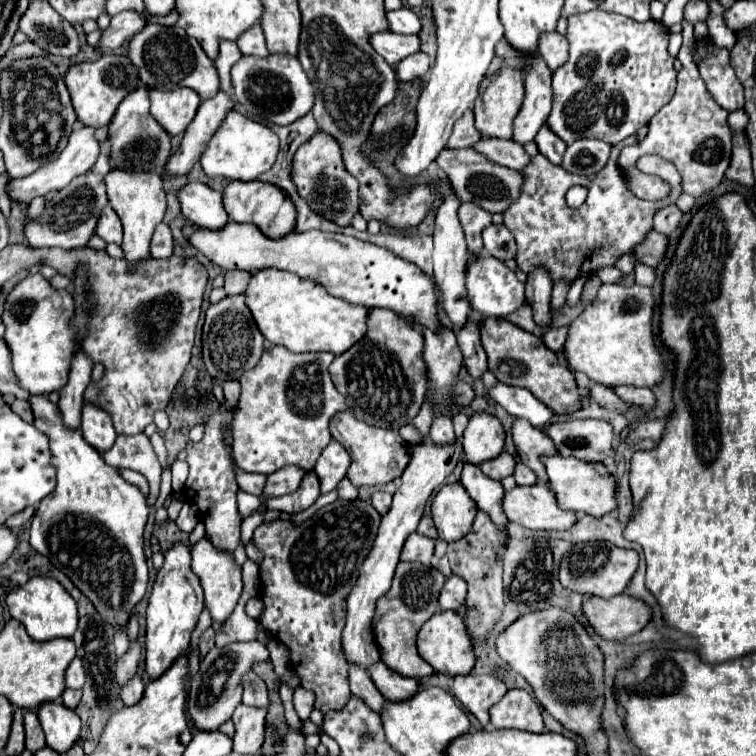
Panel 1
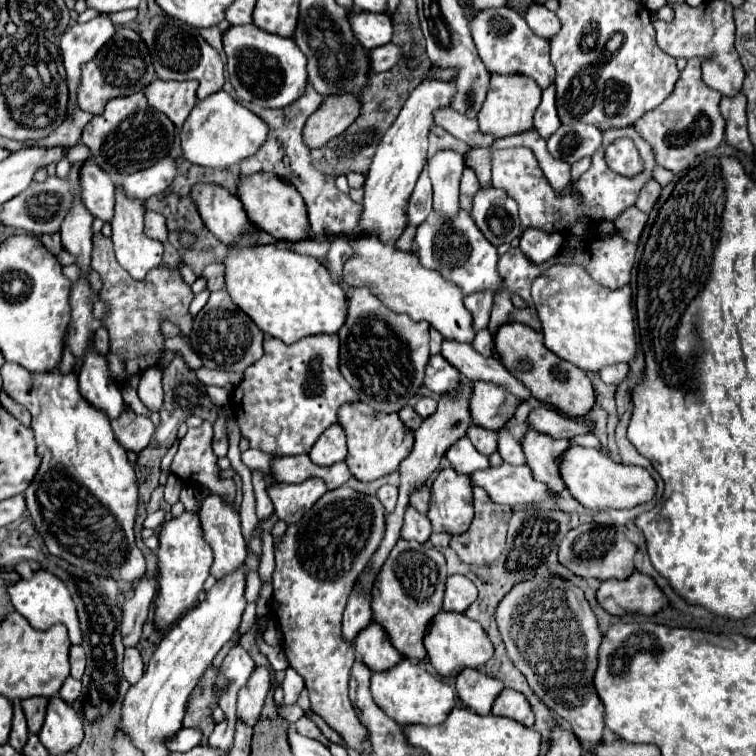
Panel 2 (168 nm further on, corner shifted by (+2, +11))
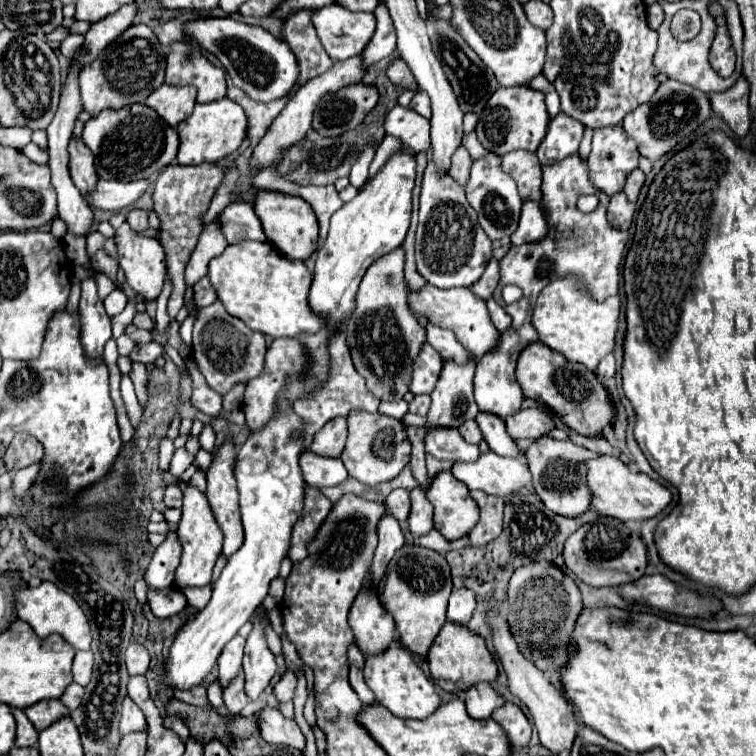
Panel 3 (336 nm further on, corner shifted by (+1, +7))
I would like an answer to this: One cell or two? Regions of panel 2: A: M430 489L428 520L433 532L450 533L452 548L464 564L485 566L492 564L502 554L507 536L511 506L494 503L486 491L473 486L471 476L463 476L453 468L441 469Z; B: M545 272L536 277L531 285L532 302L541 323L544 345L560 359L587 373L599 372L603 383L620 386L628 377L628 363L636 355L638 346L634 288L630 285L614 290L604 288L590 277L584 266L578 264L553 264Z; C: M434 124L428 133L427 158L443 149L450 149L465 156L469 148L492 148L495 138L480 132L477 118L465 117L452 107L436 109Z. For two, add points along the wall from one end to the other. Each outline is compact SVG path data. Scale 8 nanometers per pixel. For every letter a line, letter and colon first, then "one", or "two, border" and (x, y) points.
A: two, border (473, 486), (472, 506), (474, 512), (472, 520), (465, 531), (453, 536)
B: two, border (627, 364), (620, 361), (606, 364), (598, 371)
C: two, border (434, 124), (438, 124), (469, 147)

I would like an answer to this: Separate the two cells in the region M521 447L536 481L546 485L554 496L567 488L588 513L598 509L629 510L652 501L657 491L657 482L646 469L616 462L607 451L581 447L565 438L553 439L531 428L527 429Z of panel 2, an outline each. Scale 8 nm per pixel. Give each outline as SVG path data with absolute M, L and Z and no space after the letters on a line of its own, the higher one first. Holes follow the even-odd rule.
M531 428L527 429L522 440L521 447L533 478L546 485L554 496L559 496L566 489L558 459L572 444L571 440L553 439Z
M572 444L559 456L560 474L567 490L582 505L585 510L598 511L629 510L638 505L652 501L656 493L656 481L643 467L616 462L607 451Z

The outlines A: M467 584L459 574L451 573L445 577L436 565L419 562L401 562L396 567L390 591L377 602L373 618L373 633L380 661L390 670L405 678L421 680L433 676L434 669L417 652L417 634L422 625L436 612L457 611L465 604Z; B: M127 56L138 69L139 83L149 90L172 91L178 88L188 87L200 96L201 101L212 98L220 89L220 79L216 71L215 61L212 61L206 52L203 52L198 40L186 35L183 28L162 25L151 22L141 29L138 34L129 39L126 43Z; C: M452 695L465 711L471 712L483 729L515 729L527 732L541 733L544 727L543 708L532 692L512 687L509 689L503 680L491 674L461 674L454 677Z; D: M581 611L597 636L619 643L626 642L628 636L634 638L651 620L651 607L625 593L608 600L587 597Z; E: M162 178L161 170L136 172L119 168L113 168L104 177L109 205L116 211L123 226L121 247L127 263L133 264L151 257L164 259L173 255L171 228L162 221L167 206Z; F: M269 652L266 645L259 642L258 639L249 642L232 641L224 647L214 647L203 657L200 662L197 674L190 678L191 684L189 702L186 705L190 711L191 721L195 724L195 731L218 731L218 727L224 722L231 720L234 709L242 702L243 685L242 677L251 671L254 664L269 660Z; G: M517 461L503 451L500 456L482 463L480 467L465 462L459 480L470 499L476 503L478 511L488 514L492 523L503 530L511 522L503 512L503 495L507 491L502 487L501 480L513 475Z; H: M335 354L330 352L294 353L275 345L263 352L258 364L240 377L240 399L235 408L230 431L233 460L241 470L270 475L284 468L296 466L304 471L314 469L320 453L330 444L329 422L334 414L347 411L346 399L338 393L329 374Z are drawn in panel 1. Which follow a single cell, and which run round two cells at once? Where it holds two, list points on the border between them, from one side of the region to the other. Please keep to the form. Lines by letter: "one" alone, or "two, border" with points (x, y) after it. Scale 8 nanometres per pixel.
A: two, border (446, 577), (437, 598), (440, 609)
B: one
C: two, border (509, 689), (489, 709), (490, 725)
D: one
E: two, border (162, 223), (154, 229), (151, 236), (148, 248), (151, 256)
F: one
G: two, border (480, 467), (479, 469), (483, 473), (500, 482)
H: one

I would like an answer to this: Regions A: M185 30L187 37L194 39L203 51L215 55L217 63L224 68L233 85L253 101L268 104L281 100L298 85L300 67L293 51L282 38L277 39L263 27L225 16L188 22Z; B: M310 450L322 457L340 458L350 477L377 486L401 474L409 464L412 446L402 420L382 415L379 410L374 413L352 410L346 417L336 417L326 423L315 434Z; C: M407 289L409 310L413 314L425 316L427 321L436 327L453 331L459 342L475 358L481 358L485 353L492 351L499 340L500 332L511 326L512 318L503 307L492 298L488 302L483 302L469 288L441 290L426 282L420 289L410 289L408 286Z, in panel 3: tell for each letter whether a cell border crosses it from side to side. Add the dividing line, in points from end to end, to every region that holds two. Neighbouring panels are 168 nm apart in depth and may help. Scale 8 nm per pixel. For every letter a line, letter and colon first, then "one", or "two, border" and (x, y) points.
A: one
B: two, border (346, 417), (347, 433), (344, 447), (339, 455), (340, 457)
C: two, border (486, 302), (485, 305), (490, 322), (500, 331)

